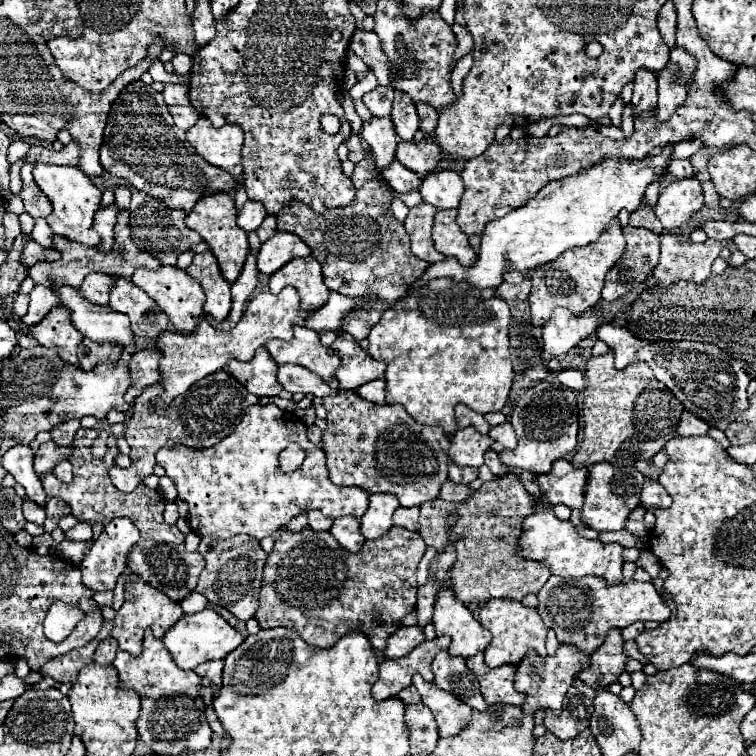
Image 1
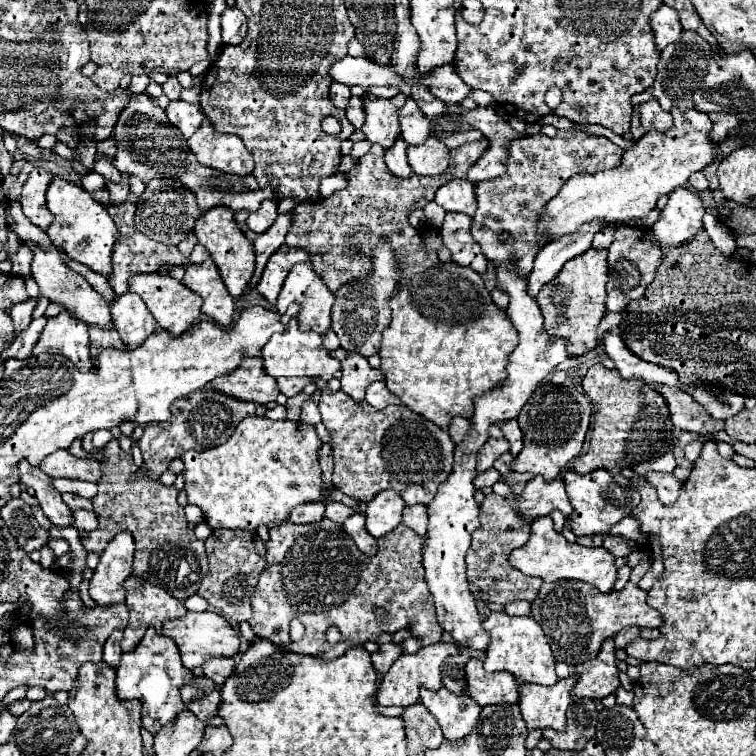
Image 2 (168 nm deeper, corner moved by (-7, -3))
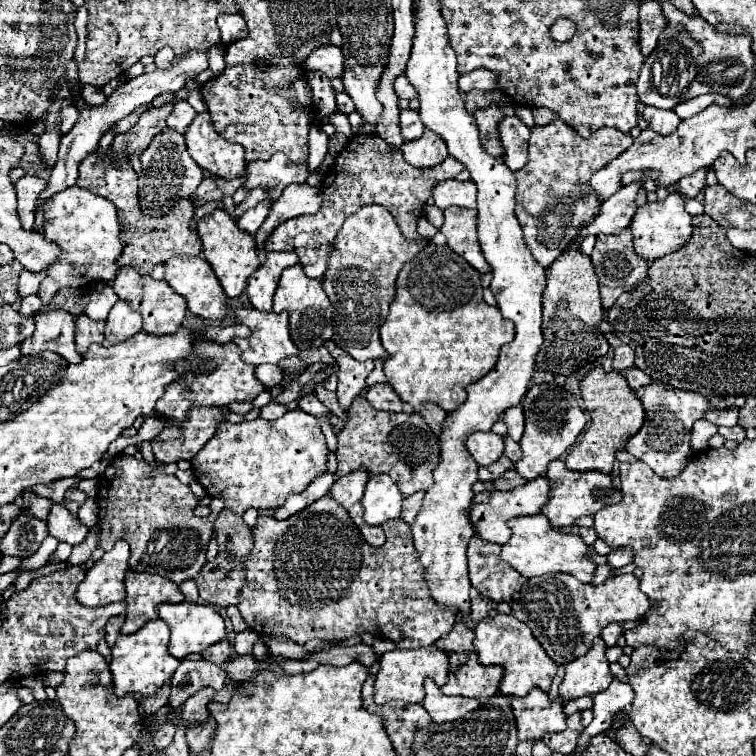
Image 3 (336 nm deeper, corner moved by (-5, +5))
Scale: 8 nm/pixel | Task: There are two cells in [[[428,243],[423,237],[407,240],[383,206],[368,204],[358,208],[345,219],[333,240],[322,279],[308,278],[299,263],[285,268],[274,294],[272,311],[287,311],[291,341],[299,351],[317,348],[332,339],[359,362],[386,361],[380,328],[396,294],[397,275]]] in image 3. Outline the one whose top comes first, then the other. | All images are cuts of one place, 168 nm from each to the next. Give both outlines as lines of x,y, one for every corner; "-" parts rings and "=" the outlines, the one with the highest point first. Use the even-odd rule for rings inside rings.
368,204
345,219
328,256
321,285
332,307
333,343
352,358
388,360
380,340
380,328
396,294
397,275
406,262
428,245
426,238
407,240
387,209
=
301,264
285,268
281,274
277,291
275,291
272,311
281,313
287,311
289,316
289,334
291,341
299,351
317,348
332,339
332,307
329,297
325,295
321,281
308,278

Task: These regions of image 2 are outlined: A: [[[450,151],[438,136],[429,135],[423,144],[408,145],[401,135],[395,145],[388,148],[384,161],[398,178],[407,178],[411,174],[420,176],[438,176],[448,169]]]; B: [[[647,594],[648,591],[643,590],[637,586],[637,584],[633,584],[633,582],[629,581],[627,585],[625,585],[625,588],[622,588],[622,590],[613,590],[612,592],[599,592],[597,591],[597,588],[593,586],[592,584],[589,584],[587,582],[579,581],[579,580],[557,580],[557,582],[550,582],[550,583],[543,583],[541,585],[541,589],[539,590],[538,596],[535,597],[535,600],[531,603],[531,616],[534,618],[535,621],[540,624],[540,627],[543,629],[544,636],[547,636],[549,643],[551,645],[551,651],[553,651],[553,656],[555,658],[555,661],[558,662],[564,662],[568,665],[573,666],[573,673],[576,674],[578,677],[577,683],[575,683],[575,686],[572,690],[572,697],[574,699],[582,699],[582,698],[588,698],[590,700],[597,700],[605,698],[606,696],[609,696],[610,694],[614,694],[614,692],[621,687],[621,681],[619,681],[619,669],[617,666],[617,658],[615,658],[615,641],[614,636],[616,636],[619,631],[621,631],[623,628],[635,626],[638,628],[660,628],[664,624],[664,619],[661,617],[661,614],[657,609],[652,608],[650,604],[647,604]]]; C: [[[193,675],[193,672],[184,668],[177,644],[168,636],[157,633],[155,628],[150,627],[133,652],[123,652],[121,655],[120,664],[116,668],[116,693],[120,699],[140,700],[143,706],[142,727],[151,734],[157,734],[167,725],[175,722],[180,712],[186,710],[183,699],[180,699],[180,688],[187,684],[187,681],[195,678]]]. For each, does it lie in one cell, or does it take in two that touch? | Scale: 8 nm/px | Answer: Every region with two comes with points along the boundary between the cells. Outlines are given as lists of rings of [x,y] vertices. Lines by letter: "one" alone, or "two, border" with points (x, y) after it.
A: two, border (408, 145), (405, 148), (406, 160), (414, 172)
B: two, border (612, 638), (607, 638), (592, 658), (573, 666)
C: one

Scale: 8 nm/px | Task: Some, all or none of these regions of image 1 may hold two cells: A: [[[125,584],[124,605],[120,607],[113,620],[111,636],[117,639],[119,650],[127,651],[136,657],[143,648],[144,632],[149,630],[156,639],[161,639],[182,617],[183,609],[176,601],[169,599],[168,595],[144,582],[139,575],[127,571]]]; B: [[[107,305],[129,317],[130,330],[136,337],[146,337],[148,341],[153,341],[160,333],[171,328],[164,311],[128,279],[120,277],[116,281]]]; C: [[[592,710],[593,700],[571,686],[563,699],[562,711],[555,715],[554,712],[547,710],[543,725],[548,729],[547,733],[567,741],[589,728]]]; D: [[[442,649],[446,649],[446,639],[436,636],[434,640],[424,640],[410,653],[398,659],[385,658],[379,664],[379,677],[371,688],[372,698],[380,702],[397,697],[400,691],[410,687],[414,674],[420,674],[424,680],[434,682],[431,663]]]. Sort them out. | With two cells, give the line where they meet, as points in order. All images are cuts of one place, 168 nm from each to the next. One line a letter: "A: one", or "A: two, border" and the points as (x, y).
A: one
B: one
C: one
D: one

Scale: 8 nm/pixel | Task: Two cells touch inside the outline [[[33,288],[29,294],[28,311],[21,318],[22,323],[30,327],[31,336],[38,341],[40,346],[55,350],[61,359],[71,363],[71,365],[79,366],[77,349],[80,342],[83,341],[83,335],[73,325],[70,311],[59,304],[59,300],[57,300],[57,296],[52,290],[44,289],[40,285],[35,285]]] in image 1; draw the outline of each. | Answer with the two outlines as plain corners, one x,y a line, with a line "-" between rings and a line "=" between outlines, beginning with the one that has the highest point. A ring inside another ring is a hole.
35,285
30,291
30,304
28,306
28,311
26,315
21,318
24,325
28,327
33,327
37,323
42,321
43,317
48,315
50,309
57,307
59,300
57,300
56,294
50,289
44,289
43,286
=
60,304
53,307
40,323
30,327
30,333
40,346
55,350
61,359
79,366
77,349
83,335
73,325
68,308

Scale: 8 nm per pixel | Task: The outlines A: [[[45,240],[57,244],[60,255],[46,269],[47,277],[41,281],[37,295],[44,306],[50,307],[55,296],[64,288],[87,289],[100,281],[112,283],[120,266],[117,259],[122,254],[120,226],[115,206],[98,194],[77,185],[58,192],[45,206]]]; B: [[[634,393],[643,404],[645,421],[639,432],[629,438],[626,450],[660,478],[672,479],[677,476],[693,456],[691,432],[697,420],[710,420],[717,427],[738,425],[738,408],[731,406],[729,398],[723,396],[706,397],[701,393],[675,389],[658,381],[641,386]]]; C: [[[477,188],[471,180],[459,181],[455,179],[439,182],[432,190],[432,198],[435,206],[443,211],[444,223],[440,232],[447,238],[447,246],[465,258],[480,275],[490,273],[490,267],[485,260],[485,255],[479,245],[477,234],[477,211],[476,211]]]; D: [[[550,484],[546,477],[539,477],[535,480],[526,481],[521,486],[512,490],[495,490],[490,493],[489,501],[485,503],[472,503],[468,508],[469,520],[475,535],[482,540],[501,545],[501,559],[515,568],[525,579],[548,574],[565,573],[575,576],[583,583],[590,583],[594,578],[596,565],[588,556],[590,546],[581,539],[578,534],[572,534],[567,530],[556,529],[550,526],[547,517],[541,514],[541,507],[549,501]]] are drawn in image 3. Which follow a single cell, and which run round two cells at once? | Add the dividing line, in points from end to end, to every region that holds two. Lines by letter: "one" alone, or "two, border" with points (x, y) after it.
A: one
B: two, border (731, 406), (726, 409), (710, 410), (704, 418)
C: two, border (475, 209), (454, 204), (443, 211)
D: two, border (540, 513), (512, 517), (507, 522), (510, 535), (501, 545)

